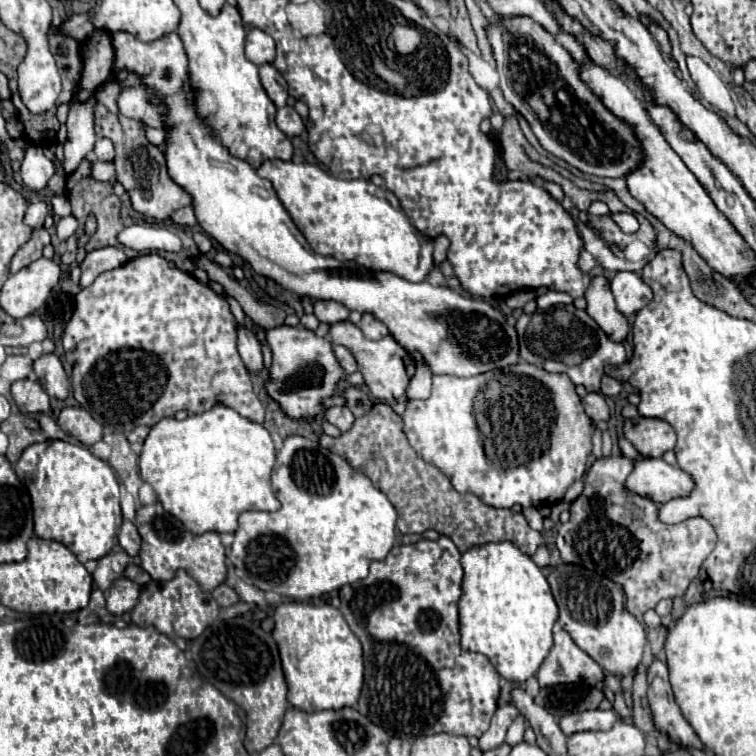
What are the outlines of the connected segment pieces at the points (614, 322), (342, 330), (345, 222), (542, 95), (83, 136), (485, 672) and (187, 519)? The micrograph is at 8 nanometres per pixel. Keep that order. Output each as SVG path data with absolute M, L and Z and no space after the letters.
M595 276L587 288L587 314L611 336L615 342L623 342L629 334L627 318L615 308L609 282L603 276Z
M337 322L337 324L331 324L329 326L329 340L333 344L339 344L339 346L347 346L347 350L355 356L357 364L359 364L359 372L363 374L365 378L365 384L369 386L371 394L387 404L395 404L401 396L405 396L405 390L407 390L407 384L415 372L415 362L413 358L409 358L409 354L391 338L391 336L385 336L383 340L367 340L363 336L363 332L351 324L351 322Z
M265 160L257 174L271 180L281 204L317 254L395 272L411 282L421 282L433 270L433 242L409 224L393 192L369 180L335 178L317 164L307 162Z
M525 16L501 18L501 24L489 24L487 32L503 96L525 116L547 152L595 176L621 178L641 164L643 154L633 128L615 118L587 88L579 78L581 64L541 24Z
M89 98L87 102L69 104L69 118L67 118L67 142L63 144L65 148L65 160L63 168L65 172L73 172L79 162L91 154L93 144L97 140L95 130L93 130L93 110L95 110L95 100Z
M439 536L437 540L419 540L411 546L395 546L385 560L379 562L371 562L369 568L369 576L355 582L355 584L347 584L339 590L339 598L341 598L341 612L349 624L349 628L355 632L355 636L359 636L361 644L363 644L363 660L365 660L365 686L359 698L359 706L357 710L367 716L373 724L377 724L379 728L383 728L389 736L397 736L401 740L409 740L413 742L419 736L425 734L439 734L439 732L447 732L447 734L459 734L459 736L481 736L491 722L491 716L497 710L497 698L499 698L499 674L493 668L493 664L483 656L483 654L475 654L469 650L463 650L459 646L459 618L457 618L457 602L463 594L461 590L461 580L463 580L463 568L461 568L461 554L455 548L455 544L447 538L447 536Z
M217 404L203 414L191 414L185 420L163 418L145 438L143 452L139 456L141 480L151 484L157 492L161 506L171 512L191 534L203 532L229 532L237 530L237 518L245 510L279 510L279 500L271 490L271 468L275 464L275 446L271 434L247 418L241 418L235 410Z

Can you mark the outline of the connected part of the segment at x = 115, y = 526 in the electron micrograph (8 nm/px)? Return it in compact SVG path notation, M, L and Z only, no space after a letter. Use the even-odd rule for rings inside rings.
M45 440L43 444L31 444L23 450L23 456L15 464L15 474L27 486L33 506L35 536L49 538L65 544L79 562L99 560L111 552L117 544L117 534L121 526L121 506L119 506L119 482L107 462L93 456L87 446L63 440Z

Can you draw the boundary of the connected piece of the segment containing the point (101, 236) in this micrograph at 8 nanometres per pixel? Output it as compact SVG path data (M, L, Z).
M85 158L81 162L81 166L67 176L67 198L71 202L71 214L77 218L77 222L81 222L81 214L89 214L93 212L97 218L97 232L93 234L91 242L87 244L87 250L95 250L95 248L105 248L105 246L117 246L117 234L125 228L123 220L119 216L119 206L121 200L115 196L113 192L113 184L111 182L99 182L91 178L91 162Z

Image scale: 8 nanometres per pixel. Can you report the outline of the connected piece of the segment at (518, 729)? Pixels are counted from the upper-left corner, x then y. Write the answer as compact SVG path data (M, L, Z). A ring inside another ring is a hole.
M517 716L515 722L511 724L509 732L507 732L507 744L509 746L515 746L523 740L523 730L525 730L525 718L523 716Z

